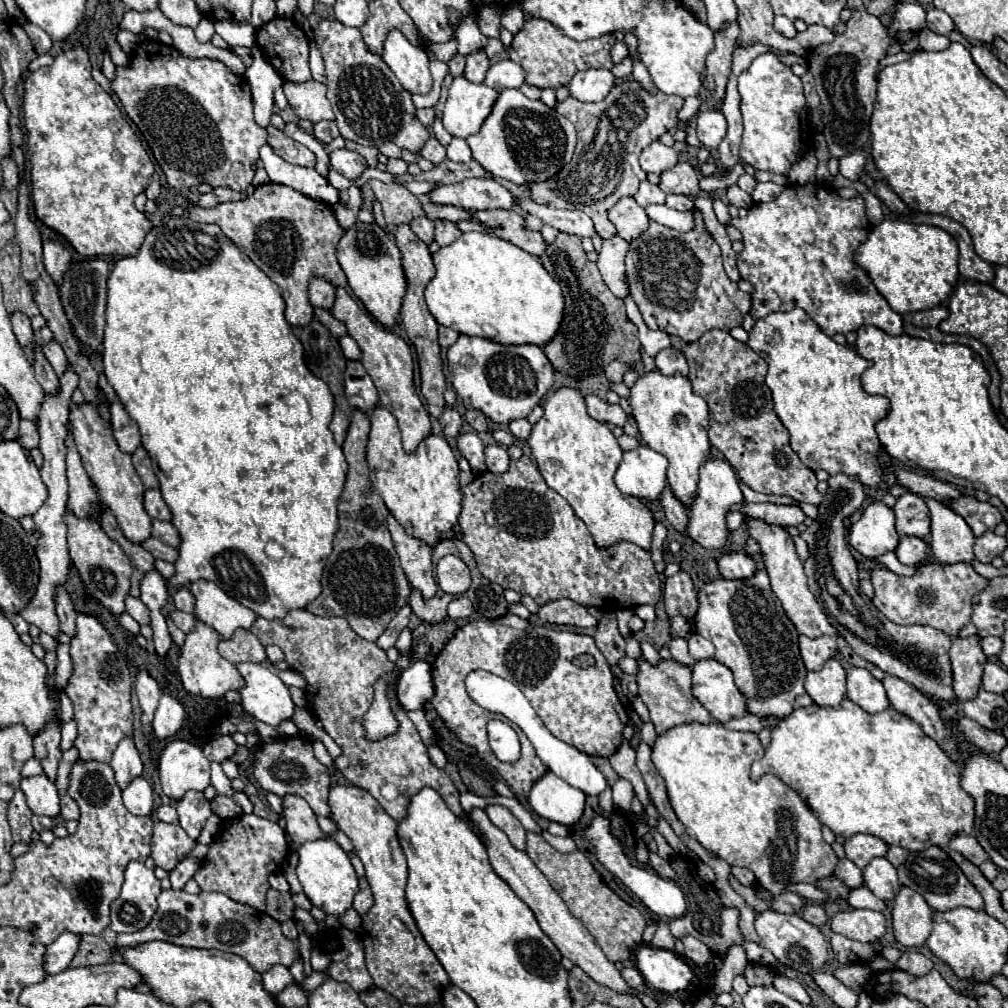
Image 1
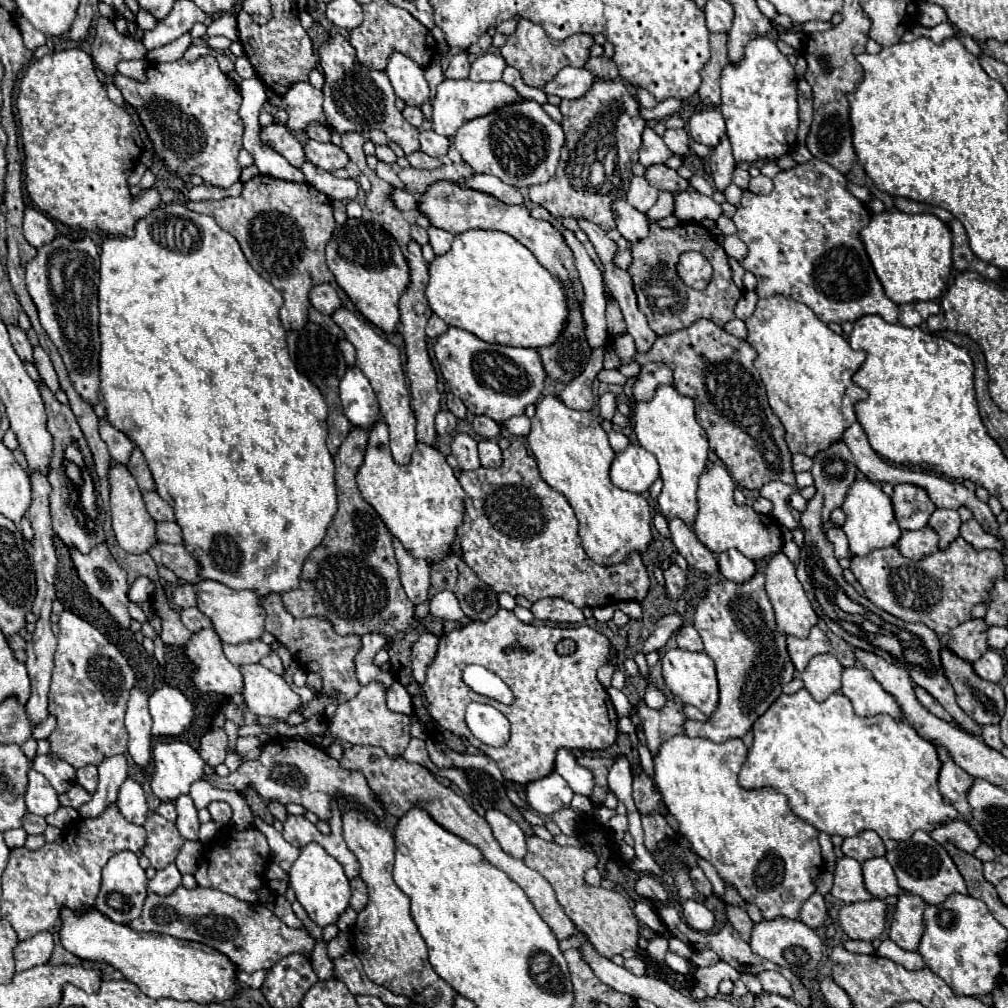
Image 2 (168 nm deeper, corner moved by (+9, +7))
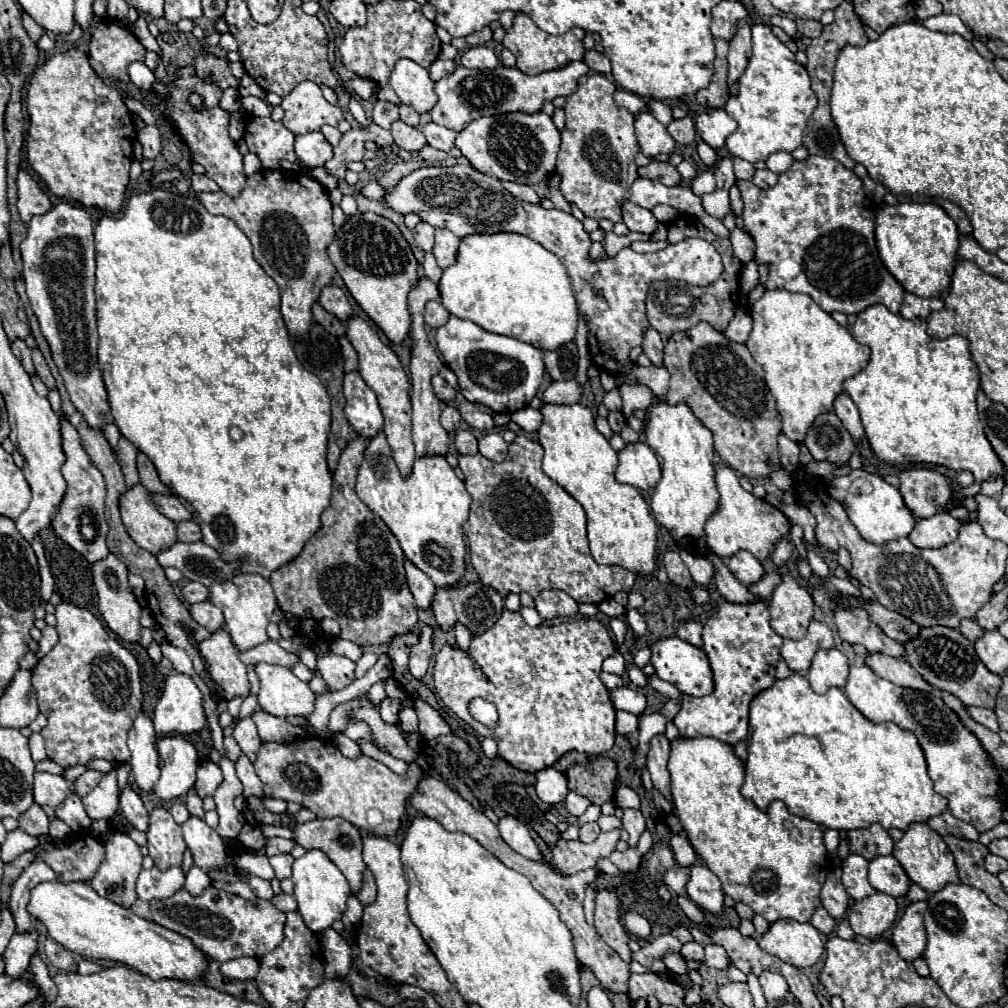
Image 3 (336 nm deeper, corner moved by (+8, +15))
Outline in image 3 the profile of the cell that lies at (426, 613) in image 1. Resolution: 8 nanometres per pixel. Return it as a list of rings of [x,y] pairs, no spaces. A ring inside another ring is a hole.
[[[482,583],[446,585],[444,589],[436,589],[436,597],[432,599],[430,609],[432,609],[432,613],[436,613],[436,621],[442,629],[448,629],[460,621],[472,631],[472,635],[478,635],[478,633],[490,629],[498,621],[502,609],[504,609],[504,599],[500,597],[500,593],[496,589],[486,587]]]

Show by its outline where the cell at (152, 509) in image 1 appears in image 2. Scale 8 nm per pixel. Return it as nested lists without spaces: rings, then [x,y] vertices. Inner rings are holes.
[[[155,491],[143,493],[143,501],[145,501],[145,505],[147,505],[149,515],[151,515],[157,523],[161,523],[161,521],[175,521],[173,507],[171,507],[167,501],[163,501]]]

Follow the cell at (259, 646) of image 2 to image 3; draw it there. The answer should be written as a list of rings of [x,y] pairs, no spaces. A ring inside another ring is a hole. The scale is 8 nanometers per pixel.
[[[266,641],[266,643],[260,643],[248,651],[238,651],[238,657],[242,663],[246,665],[256,665],[260,661],[266,661],[266,663],[274,663],[274,665],[284,665],[284,667],[292,667],[298,657],[284,651],[276,641]]]

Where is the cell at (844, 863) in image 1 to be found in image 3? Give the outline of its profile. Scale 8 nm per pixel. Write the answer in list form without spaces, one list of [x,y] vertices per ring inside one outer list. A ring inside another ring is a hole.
[[[850,853],[842,863],[842,885],[854,901],[860,901],[876,893],[876,889],[868,883],[866,875],[868,875],[868,861],[856,853]]]

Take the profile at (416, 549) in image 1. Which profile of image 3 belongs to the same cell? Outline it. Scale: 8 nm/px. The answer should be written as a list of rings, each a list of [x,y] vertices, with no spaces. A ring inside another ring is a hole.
[[[404,559],[404,569],[406,569],[408,587],[416,599],[416,605],[420,609],[430,609],[436,585],[432,585],[432,579],[424,571],[416,569],[416,565],[412,565],[412,561],[408,561],[408,559]]]

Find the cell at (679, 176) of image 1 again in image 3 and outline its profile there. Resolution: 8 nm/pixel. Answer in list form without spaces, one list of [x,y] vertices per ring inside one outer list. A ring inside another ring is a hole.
[[[652,159],[646,167],[638,167],[638,175],[648,177],[648,179],[656,179],[664,185],[678,185],[682,181],[680,173],[676,173],[676,169],[670,163],[662,163],[656,159]]]

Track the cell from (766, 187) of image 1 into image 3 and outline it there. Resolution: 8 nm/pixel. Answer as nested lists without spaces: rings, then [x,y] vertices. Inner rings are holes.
[[[764,169],[764,171],[756,171],[756,175],[754,175],[752,181],[754,181],[760,189],[768,189],[768,187],[774,187],[774,185],[776,185],[778,175],[772,173],[772,171],[768,171],[768,169]]]

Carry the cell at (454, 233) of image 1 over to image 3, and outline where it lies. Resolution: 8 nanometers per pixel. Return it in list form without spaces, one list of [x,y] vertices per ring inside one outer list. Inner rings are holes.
[[[436,229],[436,243],[434,243],[434,255],[436,261],[442,269],[446,269],[448,265],[452,265],[456,261],[456,251],[458,251],[458,243],[460,239],[448,231],[448,229]]]

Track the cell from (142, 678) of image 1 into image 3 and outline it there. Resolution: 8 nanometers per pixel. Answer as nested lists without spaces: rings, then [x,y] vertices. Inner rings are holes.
[[[140,711],[128,733],[128,747],[132,753],[132,759],[130,759],[132,773],[136,777],[138,787],[144,791],[150,791],[160,777],[156,741],[158,739],[154,733],[150,715],[146,711]]]

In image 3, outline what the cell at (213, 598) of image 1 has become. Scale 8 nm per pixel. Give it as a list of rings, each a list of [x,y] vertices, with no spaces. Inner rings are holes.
[[[236,575],[228,581],[216,583],[210,587],[210,599],[208,601],[222,609],[224,619],[226,619],[226,631],[230,633],[232,643],[240,651],[252,649],[254,645],[268,641],[266,625],[270,623],[270,617],[278,605],[276,605],[274,591],[264,577],[260,577],[260,575]]]

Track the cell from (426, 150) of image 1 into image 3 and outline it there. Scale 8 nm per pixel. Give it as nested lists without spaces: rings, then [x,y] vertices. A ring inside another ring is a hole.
[[[428,123],[424,129],[424,137],[428,141],[430,147],[434,149],[440,149],[440,151],[450,151],[454,147],[454,139],[456,139],[456,131],[452,129],[446,129],[442,125],[436,125],[436,123]]]

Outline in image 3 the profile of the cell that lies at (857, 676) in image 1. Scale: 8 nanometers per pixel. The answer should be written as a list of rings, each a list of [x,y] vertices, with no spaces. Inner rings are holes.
[[[868,665],[850,667],[844,693],[866,719],[874,723],[894,721],[898,727],[916,733],[926,755],[928,775],[934,781],[934,789],[948,797],[948,809],[954,817],[974,825],[980,833],[990,831],[1002,821],[1002,803],[994,801],[996,791],[1000,791],[998,771],[990,765],[988,753],[982,749],[980,741],[960,723],[958,715],[946,707],[938,695],[898,687],[892,681],[878,677]]]

